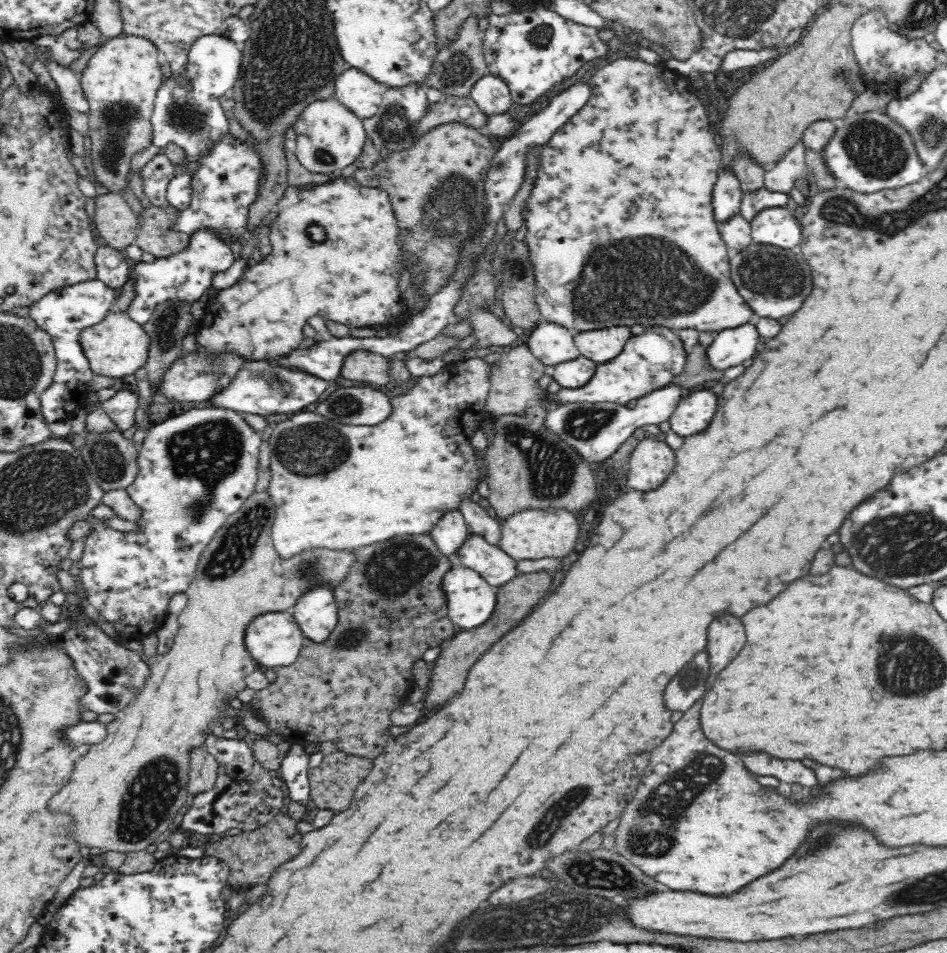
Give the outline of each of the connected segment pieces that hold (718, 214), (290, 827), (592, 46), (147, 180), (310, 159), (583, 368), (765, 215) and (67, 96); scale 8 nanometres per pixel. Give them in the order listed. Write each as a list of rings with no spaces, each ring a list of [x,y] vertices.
[[[732,168],[719,172],[711,198],[714,218],[718,223],[726,222],[739,213],[742,197],[740,181]]]
[[[280,813],[256,830],[243,831],[239,835],[224,837],[223,840],[210,844],[209,848],[204,848],[204,855],[219,858],[228,864],[230,870],[227,885],[232,888],[267,884],[275,868],[300,852],[302,835],[298,833],[296,826],[298,826],[297,820]]]
[[[544,5],[518,14],[490,14],[483,37],[483,54],[489,71],[506,82],[511,99],[530,105],[552,86],[572,78],[586,62],[606,56],[609,46],[598,38],[598,29],[563,18]]]
[[[163,152],[141,168],[143,191],[152,205],[167,207],[167,186],[179,174],[187,171],[187,156],[179,166],[172,165]]]
[[[338,99],[315,100],[294,123],[296,139],[292,146],[302,166],[310,172],[336,175],[342,168],[356,163],[366,144],[367,134],[363,120]]]
[[[580,355],[574,360],[562,362],[554,366],[552,377],[564,388],[580,388],[592,378],[598,364]]]
[[[768,207],[752,218],[751,237],[754,243],[791,251],[802,240],[801,226],[787,207]]]
[[[54,60],[44,62],[52,78],[58,85],[61,101],[71,114],[84,115],[90,113],[89,102],[80,87],[80,76],[69,67],[62,67]]]

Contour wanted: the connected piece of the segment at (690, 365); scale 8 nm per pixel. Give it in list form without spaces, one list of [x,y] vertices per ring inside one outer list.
[[[696,343],[687,351],[687,364],[684,372],[674,376],[670,383],[678,383],[684,388],[693,386],[699,388],[708,380],[718,382],[723,376],[722,370],[716,370],[707,363],[706,349],[700,343]]]

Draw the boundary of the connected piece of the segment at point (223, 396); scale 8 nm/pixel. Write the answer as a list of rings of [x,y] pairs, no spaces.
[[[271,360],[248,361],[230,379],[228,386],[213,394],[207,401],[216,408],[226,408],[237,413],[250,413],[268,416],[299,412],[309,404],[316,402],[328,388],[328,381],[308,372],[280,365],[272,365]]]

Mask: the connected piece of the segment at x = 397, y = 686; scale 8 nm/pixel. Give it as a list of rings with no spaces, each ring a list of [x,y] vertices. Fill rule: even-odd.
[[[429,532],[422,536],[398,536],[386,544],[370,544],[356,550],[356,556],[358,560],[352,564],[346,580],[333,589],[338,620],[328,640],[324,644],[316,644],[305,639],[300,656],[290,666],[273,667],[275,682],[256,691],[246,707],[251,708],[271,731],[282,734],[291,744],[332,741],[346,754],[373,760],[392,737],[388,733],[392,726],[392,712],[406,704],[407,695],[414,687],[412,665],[422,659],[428,648],[440,646],[459,631],[448,617],[447,596],[442,588],[443,576],[456,561],[446,558],[435,547]],[[304,700],[306,708],[310,708],[308,712],[312,714],[302,712]]]

